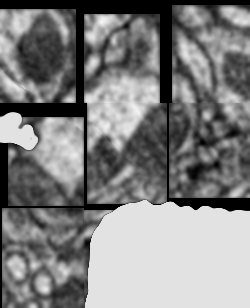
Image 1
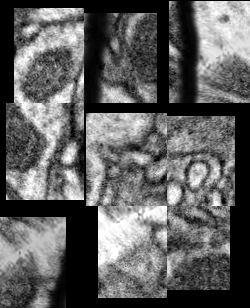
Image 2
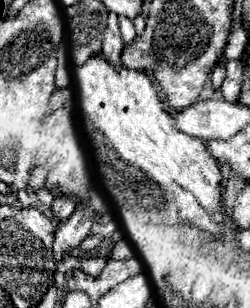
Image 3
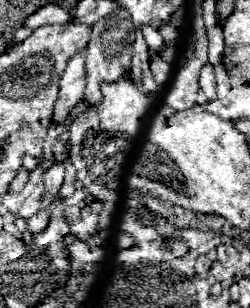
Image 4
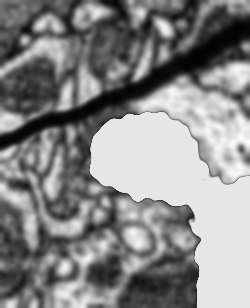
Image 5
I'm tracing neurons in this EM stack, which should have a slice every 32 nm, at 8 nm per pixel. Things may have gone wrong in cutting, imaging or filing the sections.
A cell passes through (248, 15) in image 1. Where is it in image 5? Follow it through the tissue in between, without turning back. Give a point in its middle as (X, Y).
(49, 22)

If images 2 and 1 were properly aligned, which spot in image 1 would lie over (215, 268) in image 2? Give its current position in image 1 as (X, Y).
(81, 289)

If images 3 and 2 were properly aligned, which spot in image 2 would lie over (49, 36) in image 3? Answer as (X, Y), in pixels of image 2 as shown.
(74, 59)

